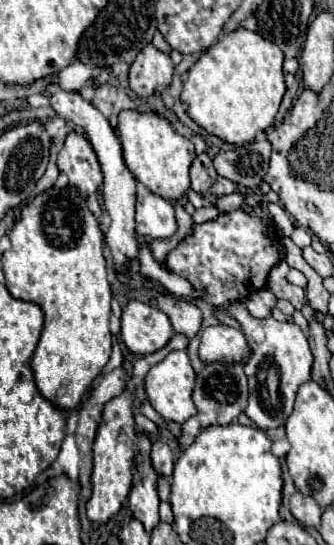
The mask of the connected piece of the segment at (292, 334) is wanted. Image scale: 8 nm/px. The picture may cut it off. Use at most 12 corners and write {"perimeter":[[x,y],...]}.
{"perimeter":[[228,312],[252,356],[246,414],[278,428],[310,380],[312,350],[294,322]]}

